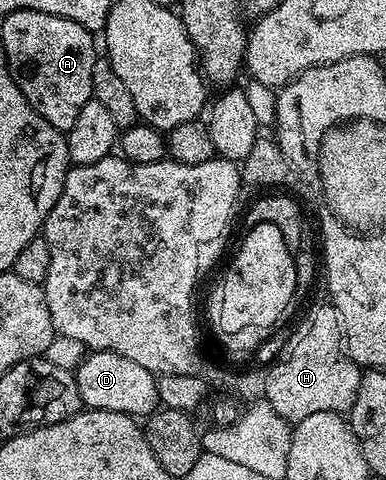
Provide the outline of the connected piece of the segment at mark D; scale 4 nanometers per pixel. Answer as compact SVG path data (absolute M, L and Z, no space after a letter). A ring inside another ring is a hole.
M90 351L82 360L81 365L75 370L79 394L82 405L86 409L98 412L122 412L125 416L134 418L148 418L157 411L159 401L157 399L157 377L152 372L143 370L136 362L131 362L131 358L123 358L114 352Z

